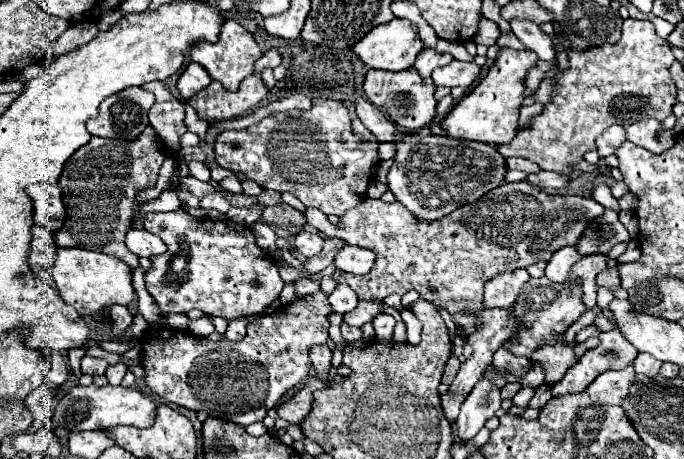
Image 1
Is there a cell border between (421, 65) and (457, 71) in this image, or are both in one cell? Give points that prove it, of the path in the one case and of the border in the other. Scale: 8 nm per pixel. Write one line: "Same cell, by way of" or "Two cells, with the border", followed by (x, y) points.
Two cells, with the border (431, 77), (432, 72), (436, 68), (447, 66), (453, 59)

